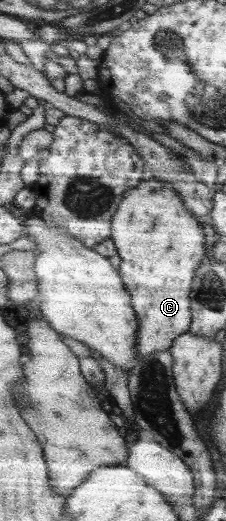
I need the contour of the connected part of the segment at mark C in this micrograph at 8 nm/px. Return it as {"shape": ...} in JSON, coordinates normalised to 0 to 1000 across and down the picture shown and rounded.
{"shape":[[[659,344],[633,347],[615,363],[562,367],[562,386],[544,386],[527,417],[509,417],[509,447],[491,447],[487,459],[535,495],[522,520],[540,539],[562,539],[558,555],[575,560],[580,585],[615,612],[615,649],[597,653],[597,666],[624,687],[748,670],[774,649],[827,637],[854,620],[841,562],[854,559],[863,522],[907,497],[907,459],[881,428],[854,420],[845,405],[801,382],[792,370],[730,347],[704,355],[695,344]]]}

